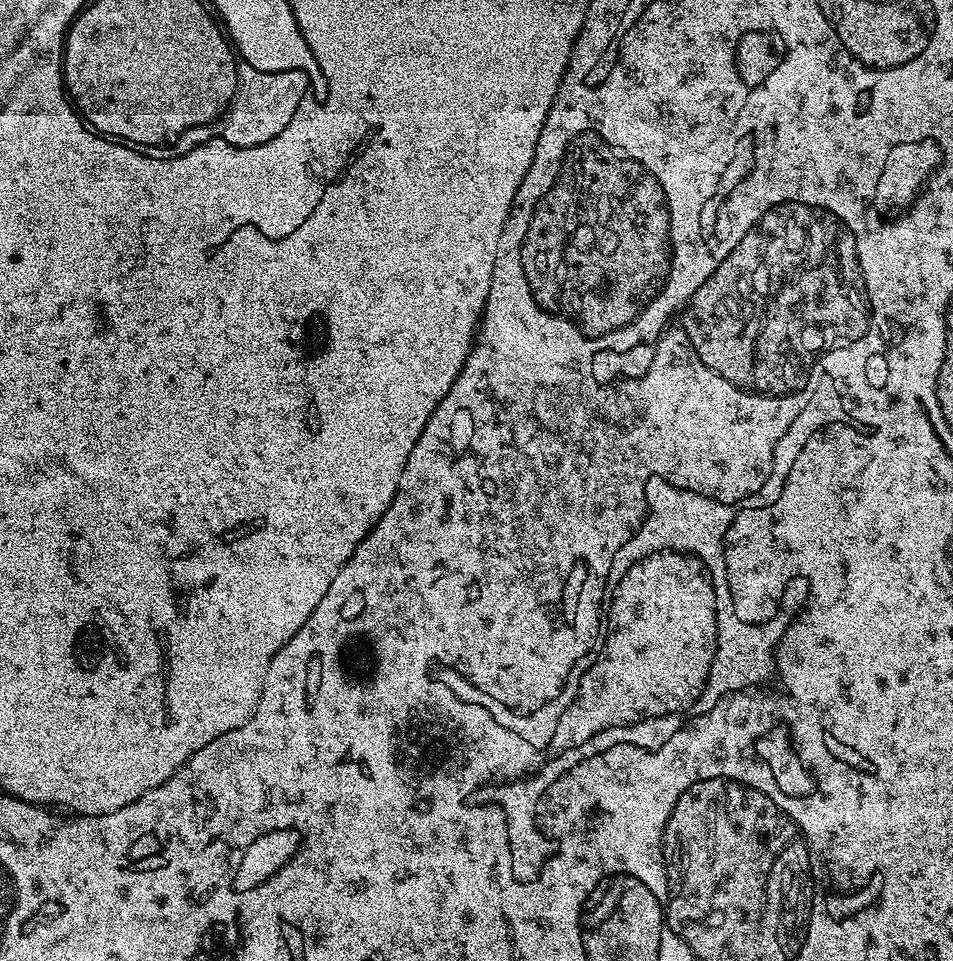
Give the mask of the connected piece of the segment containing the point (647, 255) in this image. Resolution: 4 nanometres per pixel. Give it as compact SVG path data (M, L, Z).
M592 124L568 128L560 168L556 168L552 184L540 192L540 200L532 204L532 216L528 216L524 236L516 244L516 264L520 264L520 276L524 276L528 300L544 316L568 324L580 340L608 340L616 332L628 332L668 292L668 280L672 280L672 268L676 268L676 236L672 236L668 188L660 184L660 176L644 160L636 160L628 148L612 144L600 128L592 128Z

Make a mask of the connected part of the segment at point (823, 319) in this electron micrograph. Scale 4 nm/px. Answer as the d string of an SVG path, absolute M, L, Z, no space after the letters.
M784 196L784 200L768 204L744 228L744 236L720 256L720 264L672 308L672 328L684 336L696 364L704 372L712 372L716 380L724 380L732 392L756 396L756 400L796 400L808 392L816 368L832 352L844 352L868 336L870 324L876 324L876 304L870 304L870 297L872 288L868 288L868 272L860 260L856 228L840 212L832 212L828 204Z

